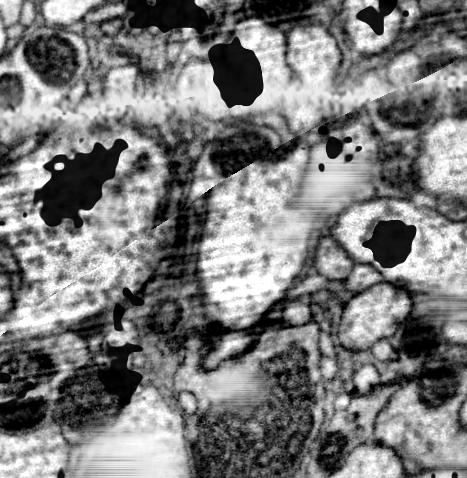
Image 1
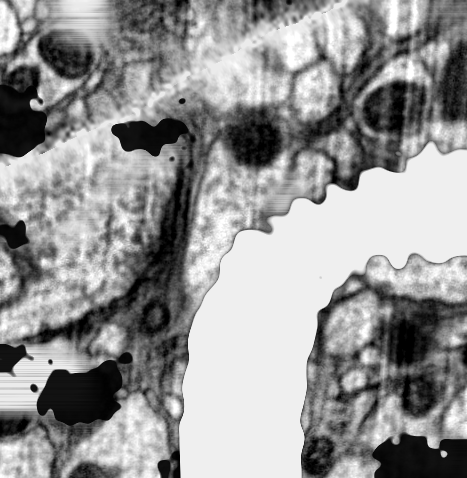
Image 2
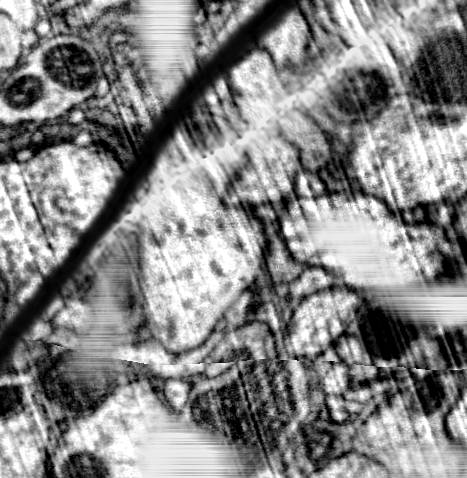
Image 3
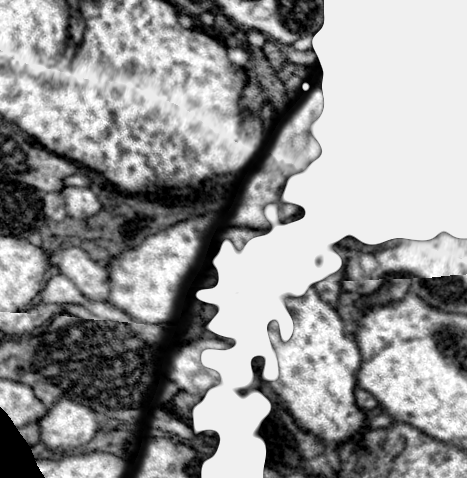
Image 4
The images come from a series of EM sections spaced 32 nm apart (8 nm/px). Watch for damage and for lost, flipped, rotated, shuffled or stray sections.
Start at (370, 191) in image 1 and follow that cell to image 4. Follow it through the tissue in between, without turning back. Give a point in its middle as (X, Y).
(328, 287)

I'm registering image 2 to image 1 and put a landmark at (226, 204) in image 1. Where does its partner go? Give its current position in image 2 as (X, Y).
(212, 209)

